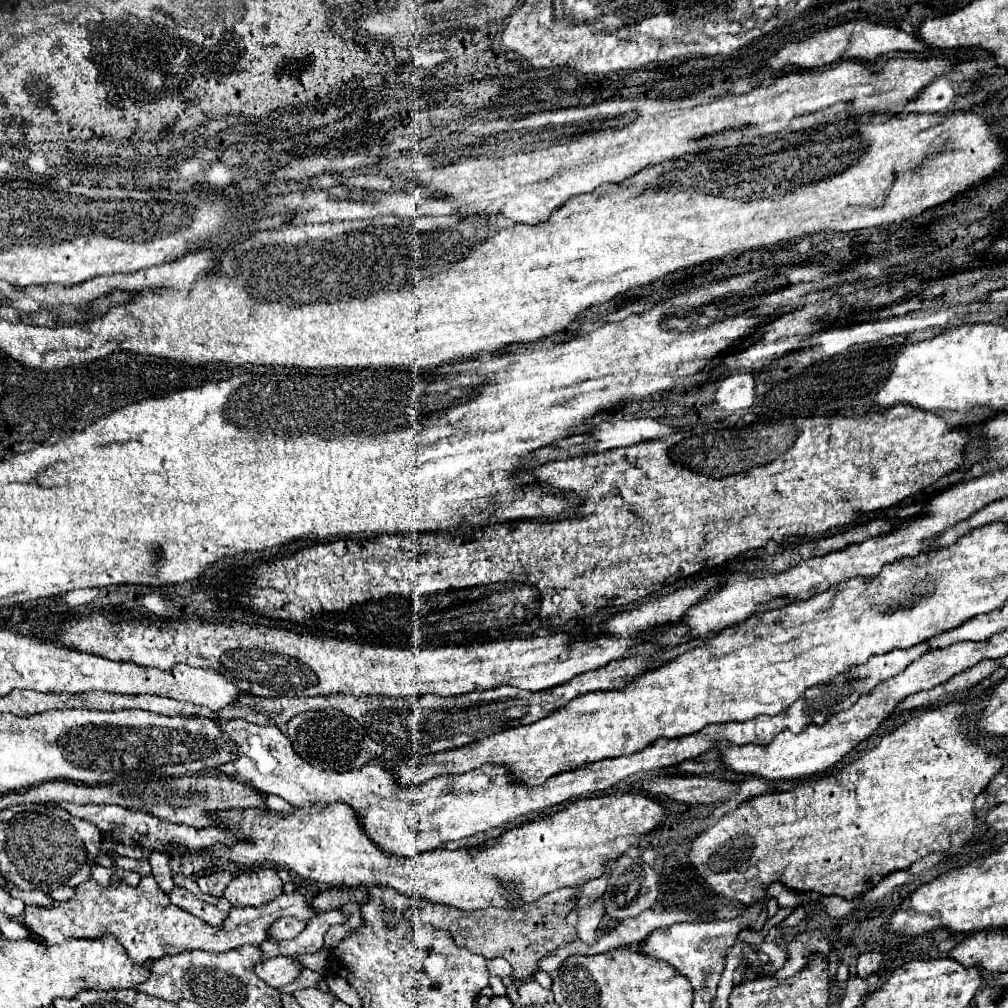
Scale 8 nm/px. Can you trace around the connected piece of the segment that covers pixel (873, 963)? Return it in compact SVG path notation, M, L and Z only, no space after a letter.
M876 952L860 954L860 958L858 958L858 966L856 966L858 976L868 978L870 974L874 974L874 972L880 968L880 964L882 964L882 956L880 956L880 954L876 954Z

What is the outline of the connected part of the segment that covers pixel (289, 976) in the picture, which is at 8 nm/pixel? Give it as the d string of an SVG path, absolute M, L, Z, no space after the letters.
M276 956L276 958L270 958L266 962L260 962L258 966L254 966L254 972L258 978L262 978L272 988L284 986L300 974L300 970L286 956Z

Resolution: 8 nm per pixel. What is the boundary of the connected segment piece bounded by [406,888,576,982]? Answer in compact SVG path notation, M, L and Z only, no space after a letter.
M566 888L552 892L548 896L542 896L542 900L536 900L532 904L516 906L516 908L486 908L486 910L476 910L476 912L464 912L452 906L444 904L434 904L430 900L424 900L422 896L412 898L412 906L406 912L406 918L412 924L430 924L432 928L446 930L454 944L470 950L472 954L480 954L484 958L496 958L502 956L510 962L514 970L514 978L526 982L528 978L534 976L540 958L552 956L558 948L570 944L576 940L574 928L566 924L566 914L572 910L568 906L568 900L572 900L572 894L576 888Z

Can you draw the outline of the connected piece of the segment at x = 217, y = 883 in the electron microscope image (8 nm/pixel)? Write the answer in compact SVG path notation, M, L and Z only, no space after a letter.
M222 870L222 872L214 872L210 876L198 878L198 886L204 894L210 894L214 898L222 898L222 892L230 880L232 880L232 874L228 870Z

